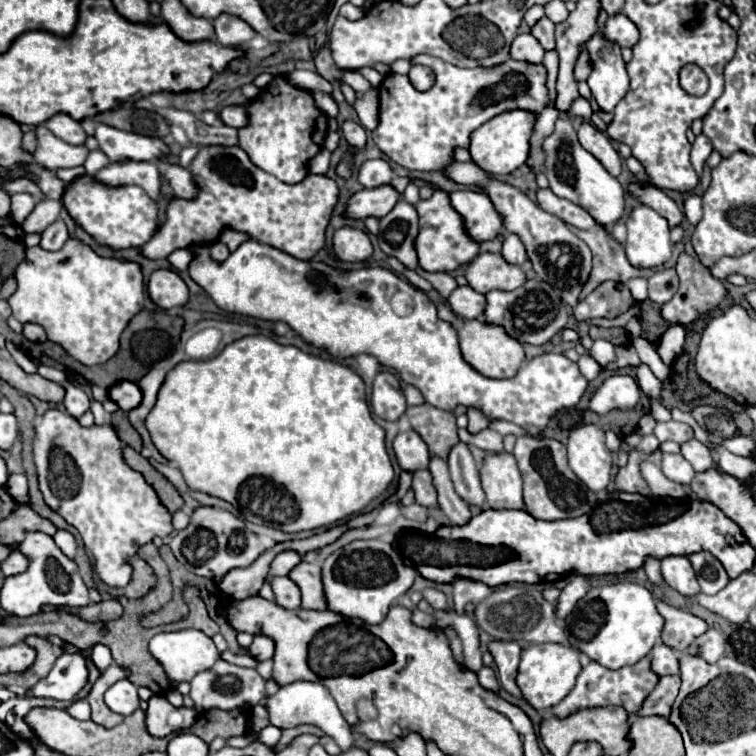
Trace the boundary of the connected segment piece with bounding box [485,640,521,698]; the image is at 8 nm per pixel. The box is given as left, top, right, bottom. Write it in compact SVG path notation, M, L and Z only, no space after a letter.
M491 640L485 646L489 650L489 654L493 656L495 664L497 664L497 676L501 686L521 698L519 688L515 684L515 676L517 676L517 666L519 666L519 656L521 656L521 646L517 642L505 642L505 640Z

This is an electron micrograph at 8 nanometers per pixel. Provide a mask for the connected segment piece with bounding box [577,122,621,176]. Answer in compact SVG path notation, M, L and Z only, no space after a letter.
M583 122L577 130L577 140L579 144L593 154L603 168L611 174L611 176L619 176L621 174L621 156L615 152L615 148L611 146L611 140L607 134L599 132L595 126Z

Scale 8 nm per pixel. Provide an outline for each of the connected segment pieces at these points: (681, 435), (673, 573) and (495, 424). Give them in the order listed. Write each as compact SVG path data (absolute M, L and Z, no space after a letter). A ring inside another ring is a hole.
M669 420L669 422L657 422L655 426L655 432L653 432L661 442L665 440L673 440L673 442L687 442L693 438L693 430L691 426L683 424L683 422L675 422L675 420Z
M667 556L661 560L663 580L683 596L699 594L699 584L695 580L695 572L685 556Z
M493 420L491 424L489 424L489 428L493 428L493 430L497 430L499 434L503 434L503 436L507 436L507 434L515 434L515 436L531 436L525 428L519 428L517 424L511 424L511 422L505 422L505 420Z

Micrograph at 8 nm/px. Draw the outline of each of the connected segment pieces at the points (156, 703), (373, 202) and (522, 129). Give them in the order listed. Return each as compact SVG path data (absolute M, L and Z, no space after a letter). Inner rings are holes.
M151 696L145 712L147 732L151 736L171 736L187 730L197 720L195 708L175 708L165 696Z
M381 186L375 190L361 190L361 192L355 192L347 200L347 208L343 216L353 218L353 220L365 220L367 216L383 218L385 214L391 212L391 208L397 204L399 198L401 196L391 186Z
M523 110L503 112L503 114L495 116L495 118L491 118L487 124L483 124L475 132L471 132L471 144L469 144L471 160L479 168L483 168L485 172L499 174L499 176L511 174L519 166L523 166L525 160L527 160L527 154L529 154L529 138L531 138L535 120L537 118L531 112L523 112Z

